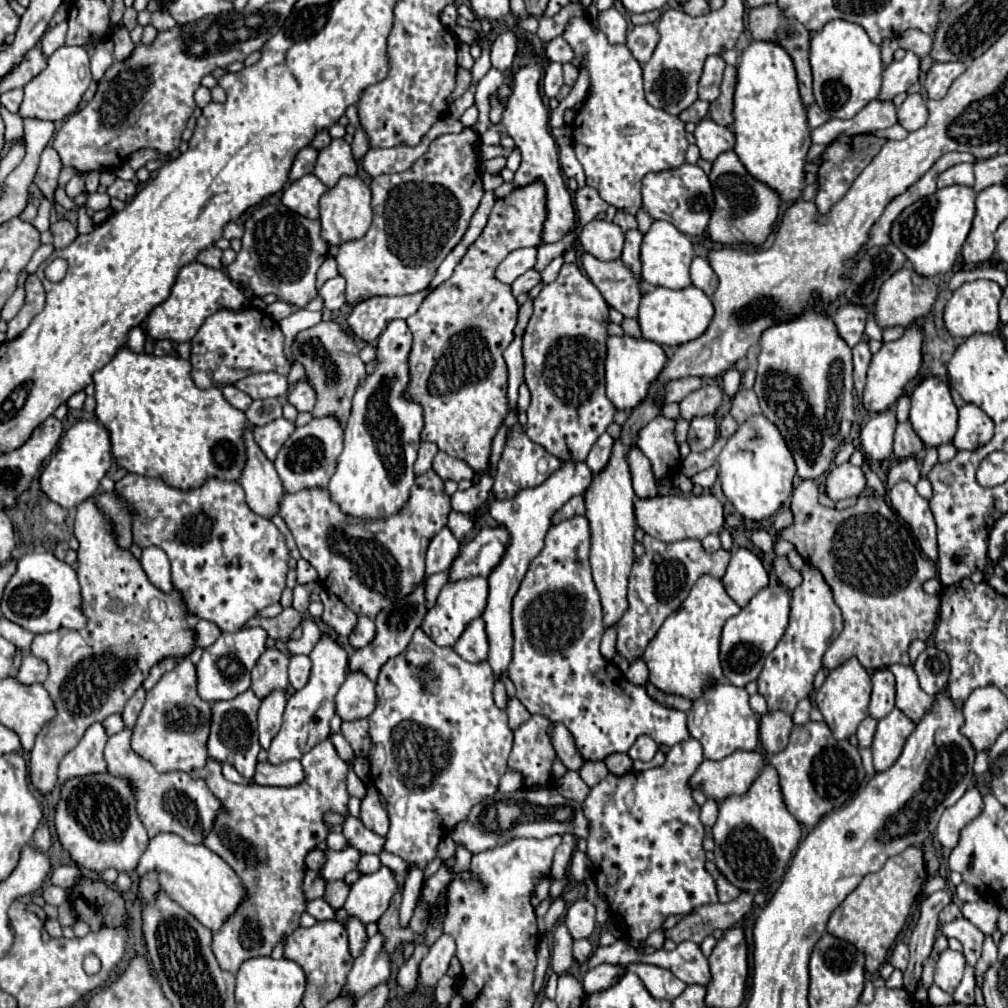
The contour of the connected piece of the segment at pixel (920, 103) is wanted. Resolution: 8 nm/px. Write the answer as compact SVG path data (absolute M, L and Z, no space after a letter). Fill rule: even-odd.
M920 93L908 95L906 101L898 107L898 123L906 129L906 131L916 131L920 129L928 119L928 109L926 109L926 101Z

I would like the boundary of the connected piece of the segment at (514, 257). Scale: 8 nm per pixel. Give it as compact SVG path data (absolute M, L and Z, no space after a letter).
M522 247L508 253L508 257L498 265L496 277L502 283L508 283L508 285L514 283L522 273L526 273L536 265L536 253L538 253L536 247Z

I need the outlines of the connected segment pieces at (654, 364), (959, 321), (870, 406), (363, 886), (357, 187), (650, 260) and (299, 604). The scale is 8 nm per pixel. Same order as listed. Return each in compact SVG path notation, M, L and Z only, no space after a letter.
M608 335L606 347L608 347L606 363L604 363L606 365L606 395L616 409L630 411L638 403L642 403L642 399L646 399L650 391L650 383L658 377L668 357L658 343L642 339L642 337L636 339L630 335L622 335L622 337Z
M978 279L972 283L960 285L944 307L944 325L946 325L948 333L956 339L966 339L974 333L994 333L1000 327L1000 319L998 319L1000 297L1002 297L1002 289L994 281Z
M916 325L908 327L902 339L882 345L882 349L872 357L868 377L866 377L866 387L864 387L864 393L862 393L862 405L864 405L866 411L880 413L880 411L886 411L888 407L892 407L898 401L906 383L910 383L920 369L920 363L922 363L920 347L922 347L922 333L918 331Z
M388 867L378 869L376 873L362 875L352 887L344 903L344 909L350 915L356 915L362 923L372 923L382 917L388 909L392 895L396 893L396 881Z
M358 175L340 177L340 181L320 197L322 239L326 239L330 245L340 245L346 239L360 239L362 235L366 235L366 231L372 223L370 199L372 199L370 187Z
M652 221L648 233L642 239L642 249L640 249L642 279L654 287L668 287L668 289L688 287L692 257L694 257L694 247L684 233L680 233L668 221Z
M306 583L306 585L296 585L294 587L294 603L292 607L298 609L300 613L308 613L310 605L310 593L318 591L318 583Z

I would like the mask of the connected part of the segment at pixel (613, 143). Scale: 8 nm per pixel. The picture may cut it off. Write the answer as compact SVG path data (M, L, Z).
M586 15L572 17L568 21L562 37L568 41L568 45L574 51L572 65L576 69L586 69L590 73L588 97L584 99L582 107L576 111L576 117L572 121L572 143L574 143L576 159L584 167L586 183L596 187L600 191L600 197L606 203L634 215L642 207L642 201L640 201L642 177L652 171L680 167L684 163L684 153L688 149L688 141L684 139L684 135L686 135L684 123L678 117L666 113L664 109L656 109L656 107L648 105L648 101L644 99L644 89L642 89L640 63L630 55L626 45L610 43L602 31L594 29L592 21Z

